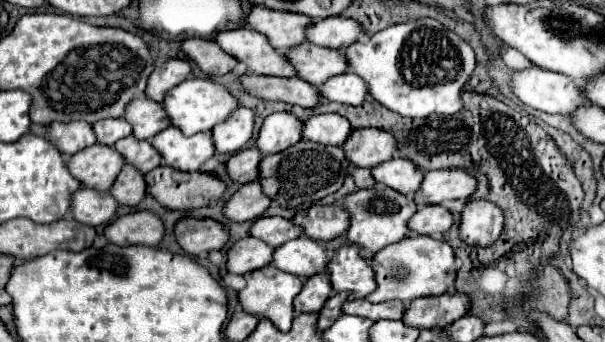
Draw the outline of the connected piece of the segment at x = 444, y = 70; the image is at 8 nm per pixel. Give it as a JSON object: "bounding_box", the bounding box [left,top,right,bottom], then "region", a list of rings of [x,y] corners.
{"bounding_box":[346,17,476,117],"region":[[[430,17],[408,19],[404,23],[396,23],[384,31],[374,33],[366,43],[358,41],[346,49],[346,57],[350,63],[350,71],[362,77],[368,87],[370,95],[388,107],[406,117],[428,117],[428,115],[454,115],[462,109],[462,89],[470,75],[476,69],[476,55],[474,49],[460,39],[456,33],[448,31],[440,21]]]}

